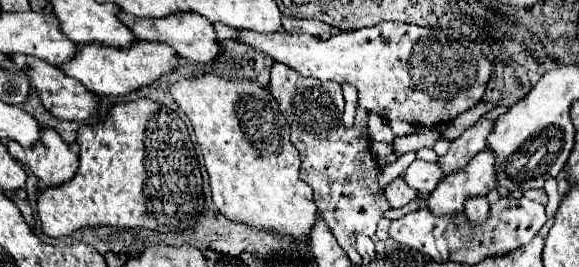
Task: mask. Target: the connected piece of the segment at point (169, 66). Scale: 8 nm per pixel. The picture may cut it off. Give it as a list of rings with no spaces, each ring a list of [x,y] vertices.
[[[135,42],[131,48],[123,48],[123,50],[117,50],[111,46],[99,46],[99,44],[95,46],[81,44],[77,56],[59,68],[67,76],[77,78],[81,84],[85,84],[95,94],[125,96],[173,72],[177,68],[177,58],[179,58],[177,52],[171,50],[171,46],[161,44],[161,42]]]

